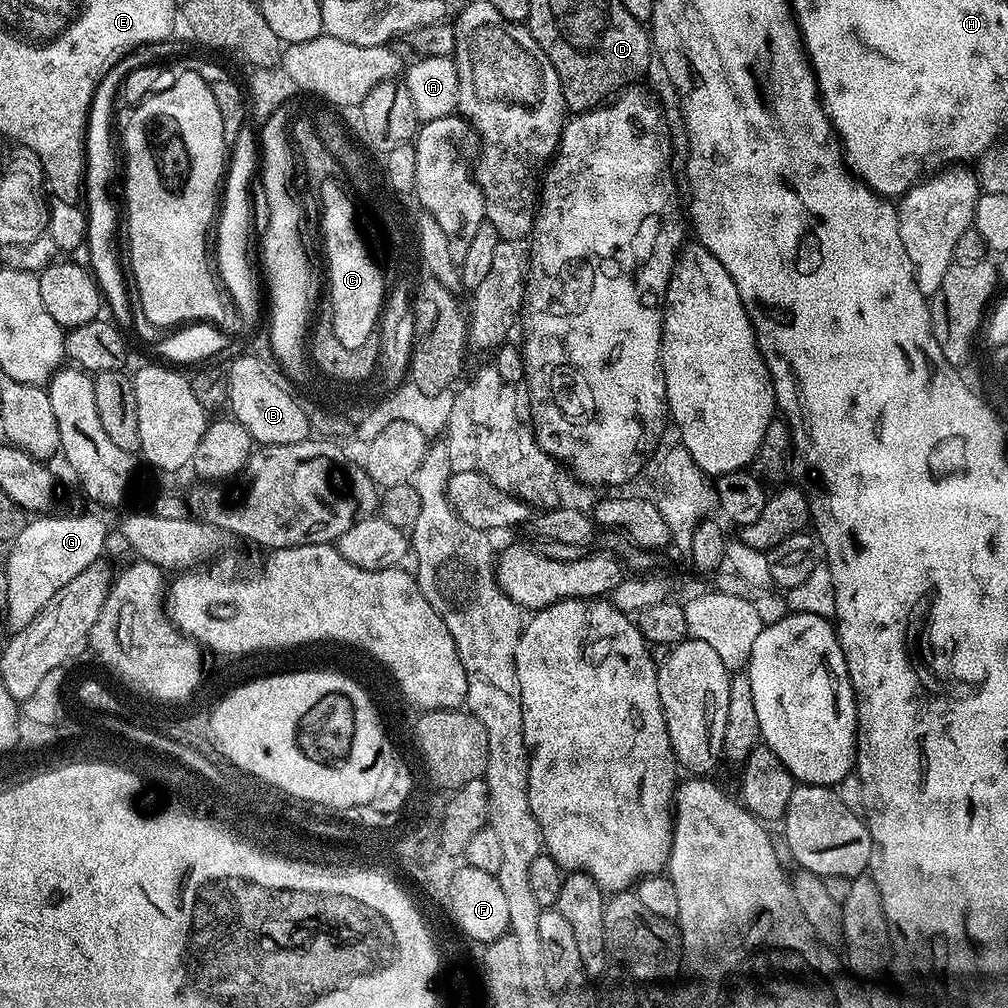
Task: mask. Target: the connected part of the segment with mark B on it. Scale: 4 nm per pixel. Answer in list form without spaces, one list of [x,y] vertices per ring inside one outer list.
[[[236,356],[232,365],[227,365],[228,399],[227,407],[232,407],[231,415],[239,422],[257,445],[277,444],[290,446],[294,442],[309,439],[305,405],[295,400],[270,373],[256,356]]]

